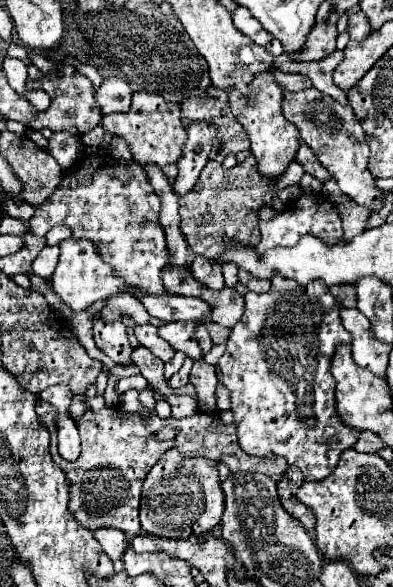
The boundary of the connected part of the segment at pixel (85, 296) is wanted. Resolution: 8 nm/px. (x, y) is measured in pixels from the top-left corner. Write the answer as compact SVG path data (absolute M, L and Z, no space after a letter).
M62 240L60 244L60 262L56 266L56 272L52 276L52 290L54 294L74 312L86 310L90 304L108 298L110 294L128 292L124 282L120 278L114 278L114 272L108 264L102 262L98 252L94 250L94 244L90 240Z

